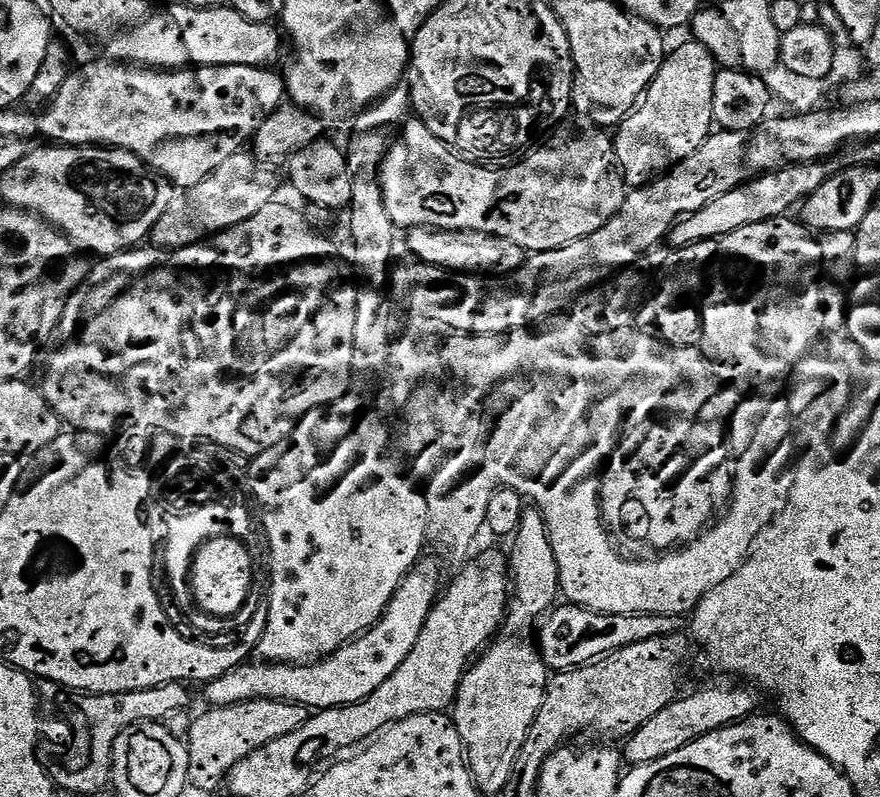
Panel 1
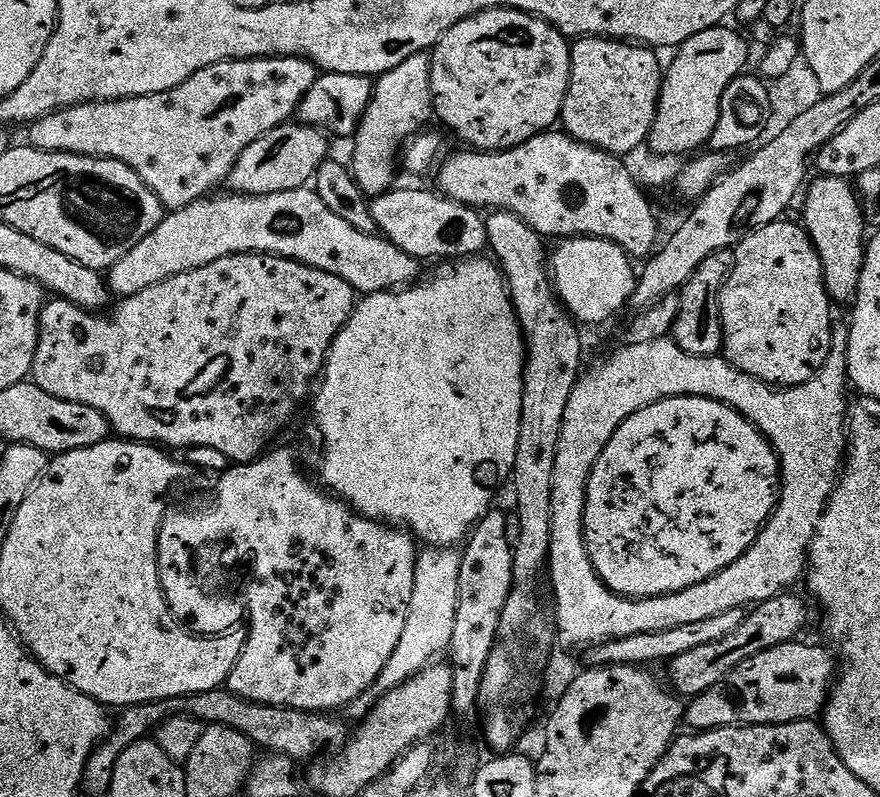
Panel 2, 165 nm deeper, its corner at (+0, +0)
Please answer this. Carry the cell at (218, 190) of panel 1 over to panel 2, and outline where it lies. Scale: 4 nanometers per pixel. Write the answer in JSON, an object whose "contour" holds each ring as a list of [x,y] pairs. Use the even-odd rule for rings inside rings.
{"contour":[[[299,122],[279,124],[242,150],[228,176],[227,187],[242,196],[269,196],[311,185],[316,172],[329,159],[328,143],[329,137],[316,128],[305,128]]]}

